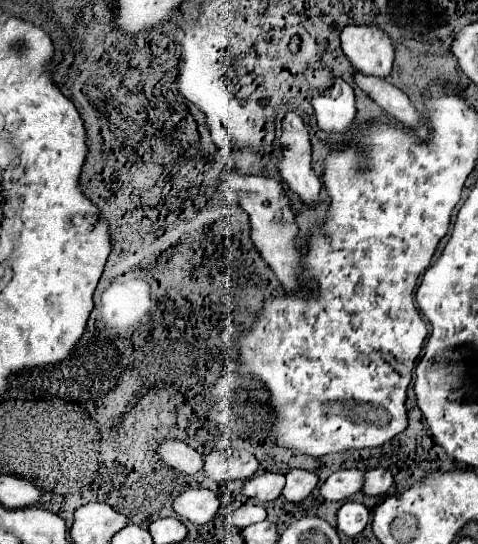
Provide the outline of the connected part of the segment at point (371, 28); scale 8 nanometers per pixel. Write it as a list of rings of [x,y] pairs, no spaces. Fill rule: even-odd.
[[[346,25],[340,31],[342,51],[366,75],[386,77],[392,69],[394,45],[390,37],[376,25]]]

